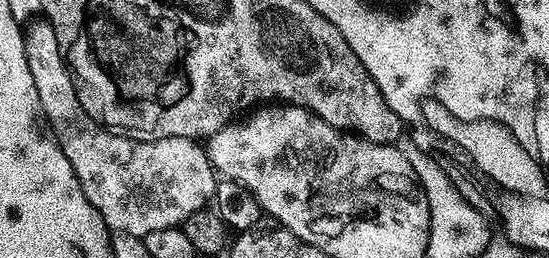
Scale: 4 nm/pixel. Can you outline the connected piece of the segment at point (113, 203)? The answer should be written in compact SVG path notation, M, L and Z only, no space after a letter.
M46 21L38 22L31 29L25 28L24 46L26 59L30 63L30 75L34 75L34 87L38 87L38 99L44 112L43 120L51 136L62 147L62 155L70 159L70 167L74 167L74 175L78 175L78 183L82 183L86 199L90 199L98 215L102 215L109 230L129 232L130 235L144 238L150 235L150 231L183 226L195 213L209 208L216 195L218 174L208 160L207 152L201 146L199 149L196 146L199 144L193 138L171 137L150 141L104 128L93 119L87 108L84 110L84 105L76 94L78 85L66 60L65 50L60 50L60 37L55 29Z

